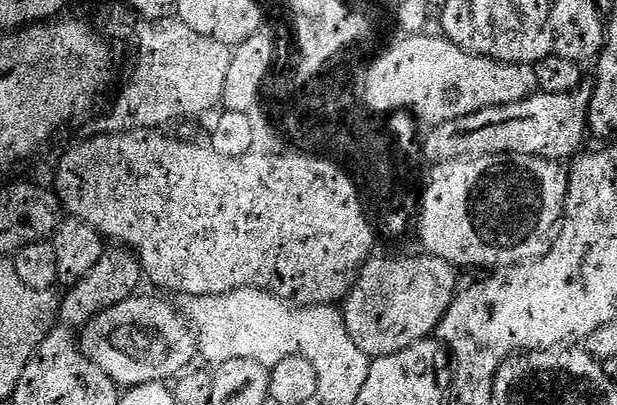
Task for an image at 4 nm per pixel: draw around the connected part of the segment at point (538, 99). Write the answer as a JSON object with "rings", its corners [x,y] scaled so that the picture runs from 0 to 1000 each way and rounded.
{"rings":[[[935,220],[924,230],[887,230],[874,225],[859,240],[851,240],[844,249],[836,249],[833,257],[780,269],[776,277],[765,279],[760,286],[746,289],[741,304],[746,316],[757,314],[755,319],[814,311],[817,306],[825,314],[825,338],[831,338],[831,328],[835,328],[838,380],[861,383],[862,388],[874,388],[888,398],[912,398],[912,390],[924,390],[937,375],[937,368],[942,363],[938,358],[947,333],[951,333],[955,319],[955,244],[948,240],[940,244],[940,230],[942,225]]]}

